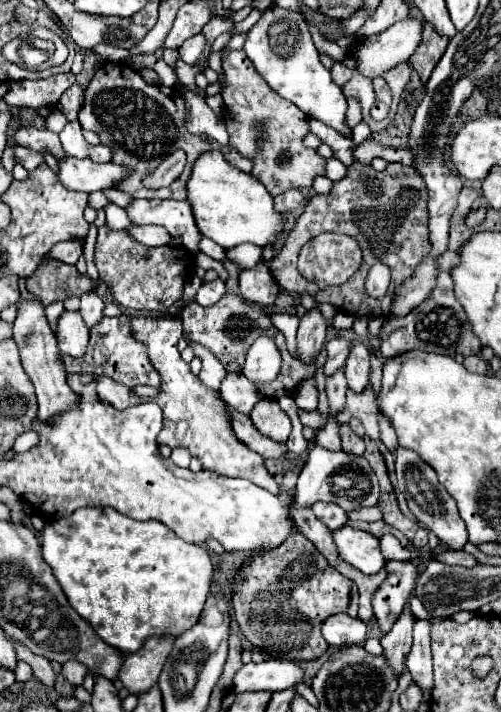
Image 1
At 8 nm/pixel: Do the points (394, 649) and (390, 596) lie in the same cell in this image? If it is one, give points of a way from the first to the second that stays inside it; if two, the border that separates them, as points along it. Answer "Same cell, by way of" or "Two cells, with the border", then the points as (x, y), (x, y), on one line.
Two cells, with the border (380, 635), (386, 635), (392, 629), (394, 622), (402, 613), (404, 604), (407, 601), (409, 601)

